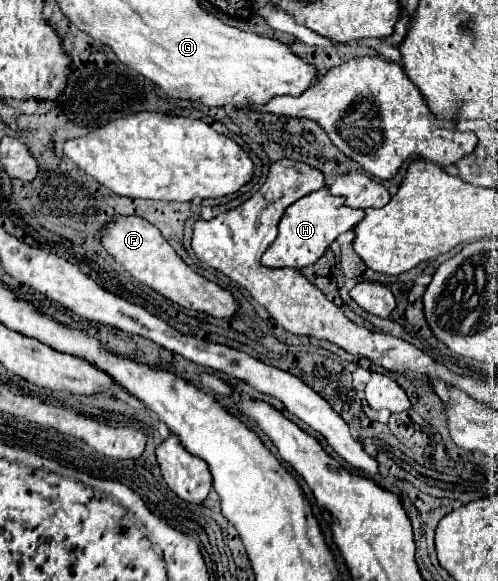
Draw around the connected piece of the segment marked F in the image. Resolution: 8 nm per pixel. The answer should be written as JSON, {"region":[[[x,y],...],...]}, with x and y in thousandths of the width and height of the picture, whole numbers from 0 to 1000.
{"region":[[[237,373],[225,377],[213,394],[205,394],[205,422],[213,432],[249,456],[257,470],[265,470],[281,487],[293,487],[297,494],[313,497],[321,508],[341,515],[345,522],[357,522],[386,535],[406,535],[414,542],[438,546],[438,549],[470,549],[478,539],[478,518],[470,508],[442,491],[410,480],[394,466],[386,466],[345,429],[345,422],[321,404],[321,398],[281,373]]]}

